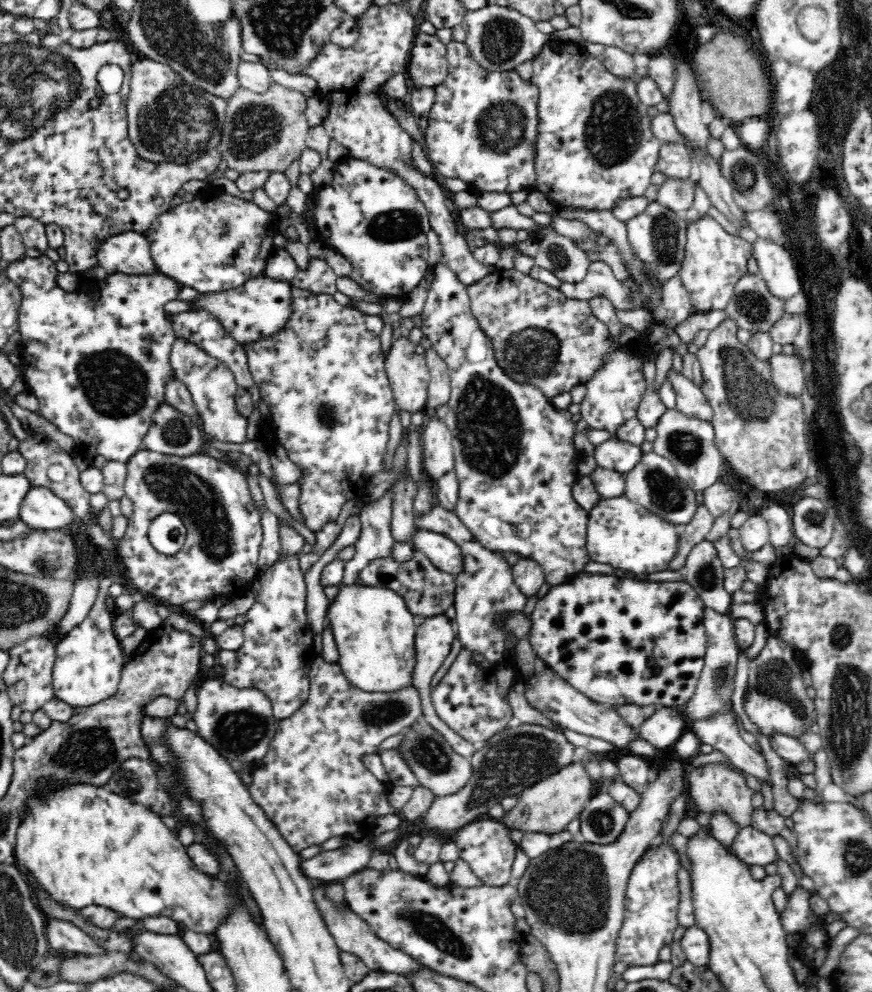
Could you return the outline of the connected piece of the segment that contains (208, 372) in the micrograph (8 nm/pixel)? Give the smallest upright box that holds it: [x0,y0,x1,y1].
[170,338,248,444]

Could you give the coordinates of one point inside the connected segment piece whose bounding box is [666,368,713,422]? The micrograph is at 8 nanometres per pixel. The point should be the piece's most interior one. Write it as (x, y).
(691, 401)

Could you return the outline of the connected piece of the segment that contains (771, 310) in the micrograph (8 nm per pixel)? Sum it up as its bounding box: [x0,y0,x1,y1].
[725,274,785,334]

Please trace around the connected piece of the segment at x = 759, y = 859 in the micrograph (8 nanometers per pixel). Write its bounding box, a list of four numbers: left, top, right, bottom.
[731,826,777,866]

